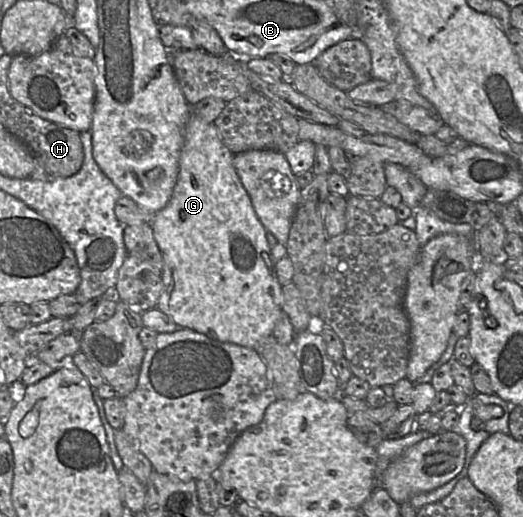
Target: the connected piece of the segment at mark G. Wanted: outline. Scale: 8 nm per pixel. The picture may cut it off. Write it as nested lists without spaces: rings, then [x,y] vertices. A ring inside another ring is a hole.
[[[192,114],[188,120],[184,143],[179,157],[179,173],[172,196],[167,205],[152,215],[151,228],[163,258],[163,289],[156,308],[169,316],[180,328],[190,329],[223,343],[256,348],[266,337],[272,335],[276,322],[283,313],[282,286],[278,281],[271,248],[263,227],[253,208],[250,196],[242,185],[233,165],[234,154],[223,144],[214,123],[206,123]]]

